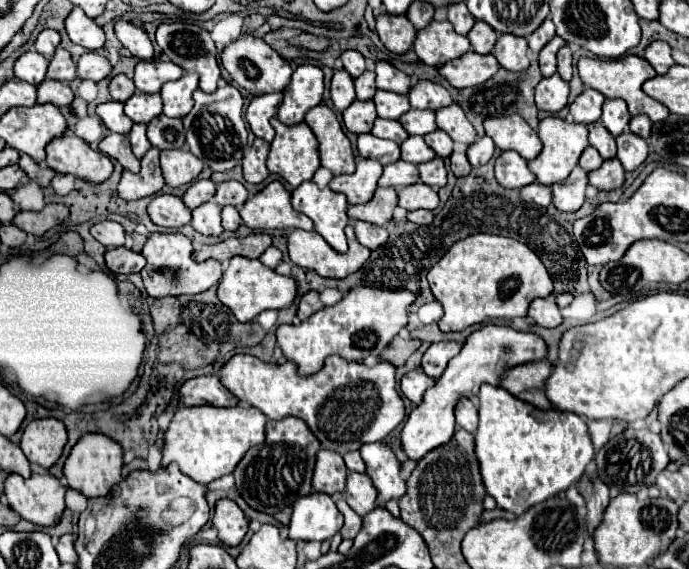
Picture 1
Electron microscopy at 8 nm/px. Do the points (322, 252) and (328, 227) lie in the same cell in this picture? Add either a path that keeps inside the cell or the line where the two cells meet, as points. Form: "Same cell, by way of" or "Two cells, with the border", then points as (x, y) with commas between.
Two cells, with the border (314, 229), (337, 252), (345, 253), (348, 250), (347, 227), (351, 220)

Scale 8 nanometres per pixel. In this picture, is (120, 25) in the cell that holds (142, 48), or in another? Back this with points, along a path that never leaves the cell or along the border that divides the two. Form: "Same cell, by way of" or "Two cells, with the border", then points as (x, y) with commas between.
Same cell, by way of (141, 44)

